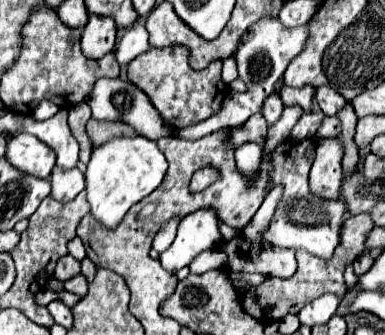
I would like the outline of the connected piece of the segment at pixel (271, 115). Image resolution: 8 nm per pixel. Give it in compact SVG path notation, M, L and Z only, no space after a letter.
M275 91L275 93L271 93L271 95L267 97L267 101L265 101L265 105L263 105L263 117L267 119L269 125L273 125L273 123L281 117L281 113L283 113L281 93Z

